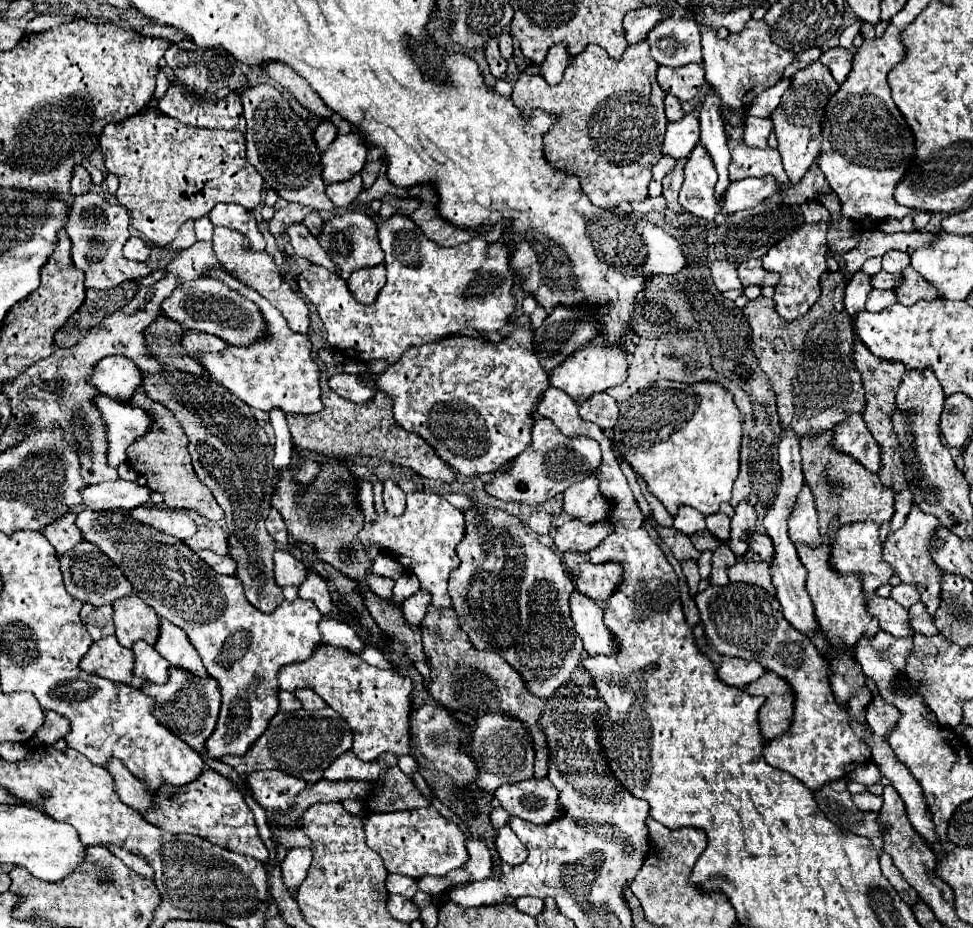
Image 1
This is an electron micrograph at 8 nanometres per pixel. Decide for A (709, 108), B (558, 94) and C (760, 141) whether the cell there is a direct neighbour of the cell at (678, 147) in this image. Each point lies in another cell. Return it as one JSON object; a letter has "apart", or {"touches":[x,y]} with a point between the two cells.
{"A":{"touches":[699,129]},"B":{"touches":[663,138]},"C":"apart"}

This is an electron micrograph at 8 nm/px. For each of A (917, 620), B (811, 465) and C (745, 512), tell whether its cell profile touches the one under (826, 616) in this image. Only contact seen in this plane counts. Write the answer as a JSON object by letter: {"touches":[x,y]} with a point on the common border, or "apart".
{"A":"apart","B":{"touches":[829,521]},"C":"apart"}

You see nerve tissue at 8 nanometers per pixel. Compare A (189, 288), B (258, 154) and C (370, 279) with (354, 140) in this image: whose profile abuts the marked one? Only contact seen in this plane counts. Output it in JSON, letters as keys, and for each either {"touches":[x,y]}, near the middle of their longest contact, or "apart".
{"A":"apart","B":{"touches":[322,169]},"C":"apart"}

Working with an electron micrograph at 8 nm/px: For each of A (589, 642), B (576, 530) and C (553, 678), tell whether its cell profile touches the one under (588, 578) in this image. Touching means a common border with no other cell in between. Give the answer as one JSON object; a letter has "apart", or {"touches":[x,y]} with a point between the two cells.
{"A":{"touches":[587,597]},"B":{"touches":[575,550]},"C":{"touches":[568,570]}}

